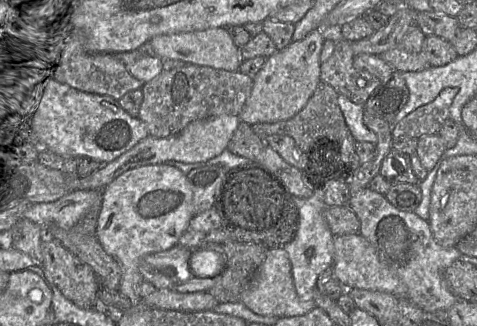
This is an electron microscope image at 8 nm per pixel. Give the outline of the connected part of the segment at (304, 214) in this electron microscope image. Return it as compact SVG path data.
M316 191L309 198L293 196L293 201L299 213L299 226L294 239L285 244L292 266L292 277L294 287L299 298L303 301L312 300L315 297L315 286L319 275L332 266L334 246L334 235L332 234L324 216L323 211L327 207L319 191Z

